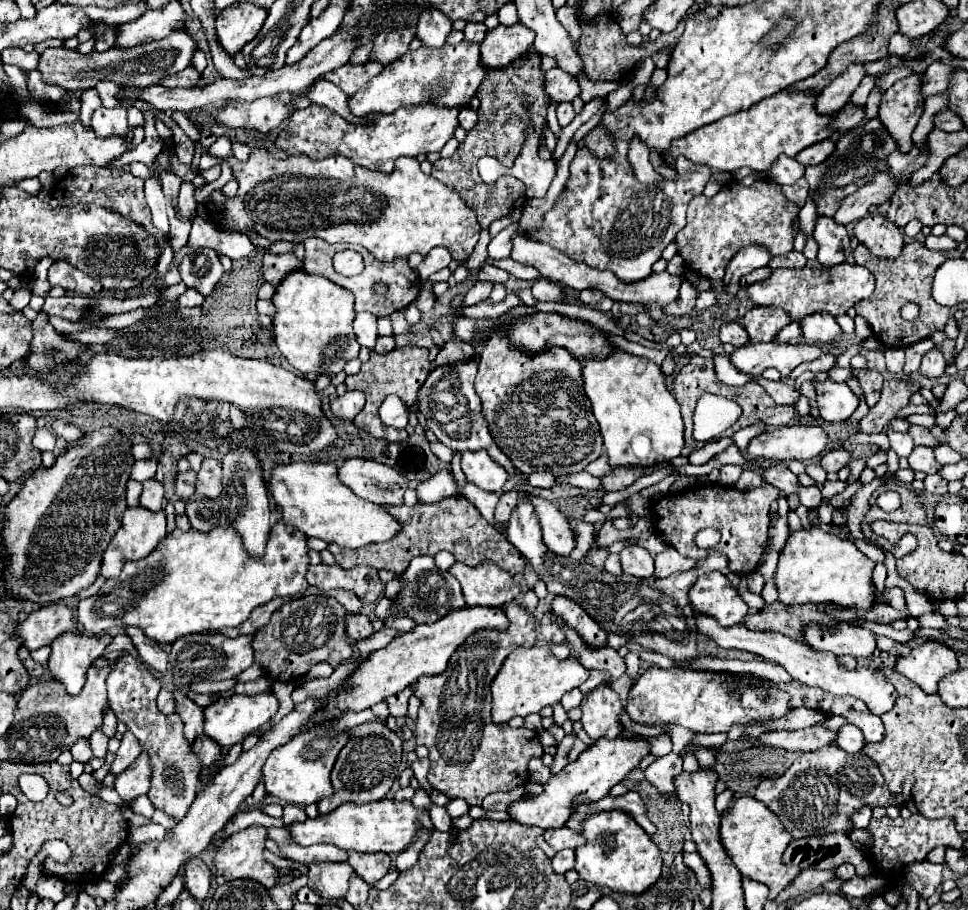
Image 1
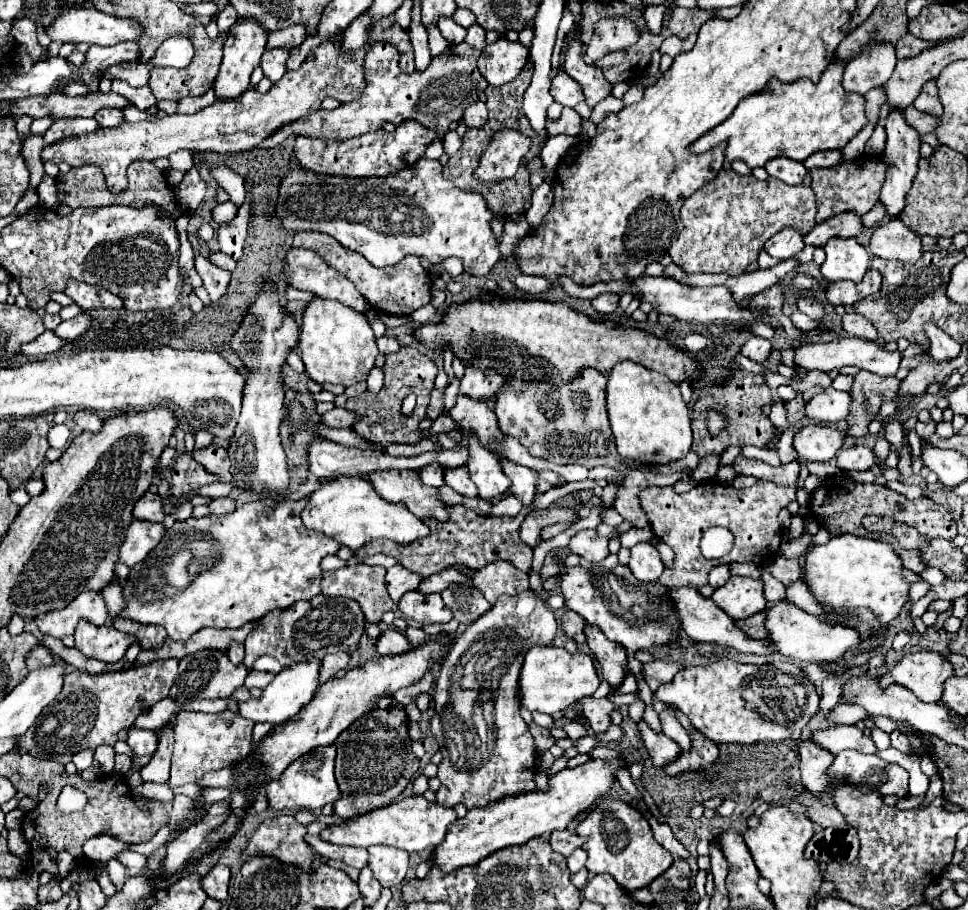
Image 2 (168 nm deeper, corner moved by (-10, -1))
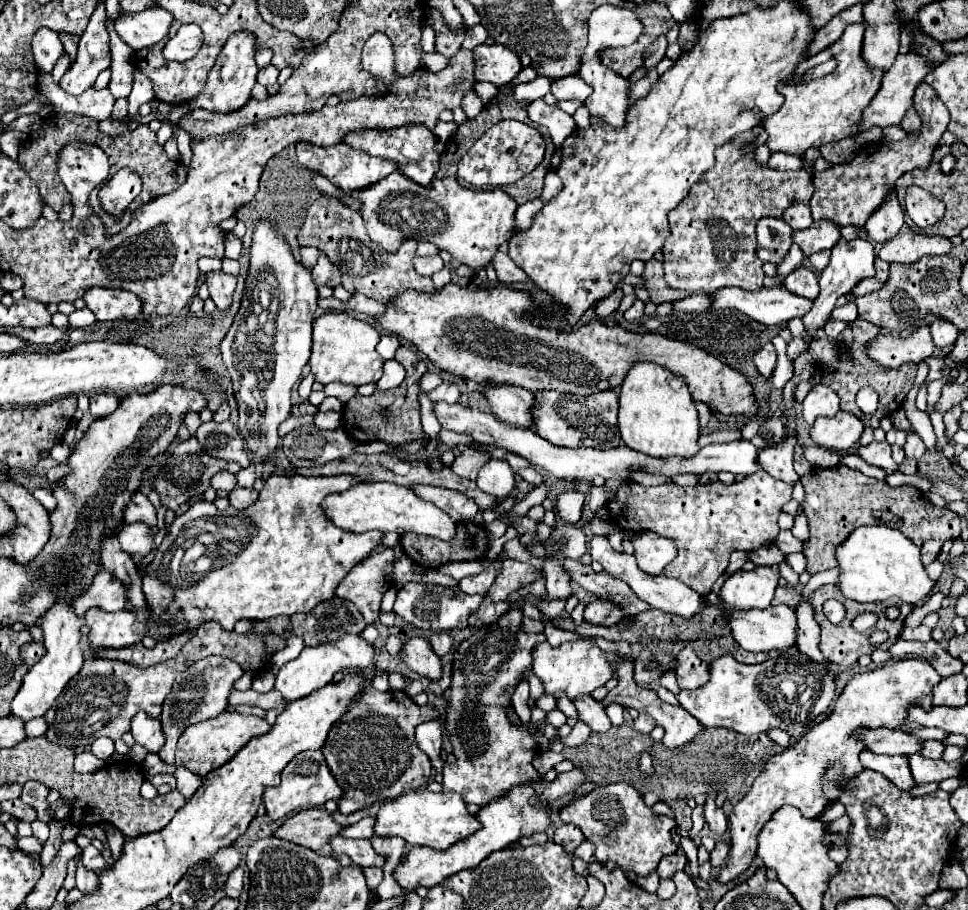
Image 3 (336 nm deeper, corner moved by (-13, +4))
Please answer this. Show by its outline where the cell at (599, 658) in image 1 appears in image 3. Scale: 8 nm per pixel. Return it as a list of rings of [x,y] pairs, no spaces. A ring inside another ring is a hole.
[[[685,647],[677,657],[677,669],[675,669],[675,675],[677,675],[677,683],[681,689],[695,689],[695,687],[701,687],[707,679],[709,679],[709,671],[707,671],[707,663],[701,661],[693,649]]]

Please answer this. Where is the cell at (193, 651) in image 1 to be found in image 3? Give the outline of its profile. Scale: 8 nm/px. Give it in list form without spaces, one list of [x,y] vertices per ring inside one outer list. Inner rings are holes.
[[[211,655],[205,657],[193,665],[189,665],[185,671],[181,671],[173,683],[171,693],[167,695],[165,703],[163,703],[163,715],[161,715],[161,723],[163,723],[163,733],[165,733],[165,745],[159,751],[159,757],[163,763],[173,765],[175,763],[175,745],[179,735],[183,733],[185,727],[189,727],[189,723],[199,723],[205,719],[211,719],[215,715],[219,715],[221,711],[225,711],[227,707],[227,697],[231,687],[235,685],[235,681],[243,675],[243,669],[239,663],[219,657],[219,655]]]

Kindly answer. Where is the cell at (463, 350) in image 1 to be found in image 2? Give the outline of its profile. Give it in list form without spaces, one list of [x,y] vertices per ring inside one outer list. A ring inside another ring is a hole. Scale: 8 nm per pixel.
[[[466,366],[464,378],[460,382],[460,394],[474,400],[494,400],[496,392],[504,386],[504,378],[494,370],[476,370]]]

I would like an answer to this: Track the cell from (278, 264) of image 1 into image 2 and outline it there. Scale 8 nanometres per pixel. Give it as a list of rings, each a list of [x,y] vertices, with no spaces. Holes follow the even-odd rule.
[[[290,248],[286,254],[286,272],[284,274],[286,274],[288,284],[298,290],[310,290],[320,298],[338,300],[344,306],[348,306],[356,312],[362,312],[362,314],[368,310],[368,302],[360,296],[360,292],[356,292],[354,284],[346,276],[340,276],[340,272],[336,272],[332,266],[328,266],[324,262],[324,258],[318,256],[316,252],[310,252],[306,248]]]

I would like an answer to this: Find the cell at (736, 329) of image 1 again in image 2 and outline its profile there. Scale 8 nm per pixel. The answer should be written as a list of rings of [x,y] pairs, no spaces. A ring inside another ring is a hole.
[[[758,336],[750,338],[750,340],[742,346],[742,354],[744,354],[746,358],[754,360],[754,362],[766,362],[768,356],[770,356],[770,352],[772,352],[770,342],[764,340],[764,338],[758,338]]]

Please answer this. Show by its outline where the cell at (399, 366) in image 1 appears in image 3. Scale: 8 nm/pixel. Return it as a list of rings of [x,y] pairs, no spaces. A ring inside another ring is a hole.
[[[399,347],[395,359],[407,371],[407,377],[399,387],[389,391],[375,391],[369,397],[363,397],[357,393],[343,407],[343,429],[359,443],[383,441],[389,445],[399,445],[399,443],[409,443],[425,435],[421,429],[421,419],[419,419],[419,395],[421,395],[419,381],[429,371],[427,363],[409,347]]]

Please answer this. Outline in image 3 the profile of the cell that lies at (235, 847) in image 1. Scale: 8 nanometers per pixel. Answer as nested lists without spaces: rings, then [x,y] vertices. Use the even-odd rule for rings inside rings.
[[[311,807],[289,817],[273,835],[307,847],[319,855],[331,855],[333,851],[327,839],[331,839],[331,835],[337,835],[339,829],[341,825],[331,819],[327,809]]]

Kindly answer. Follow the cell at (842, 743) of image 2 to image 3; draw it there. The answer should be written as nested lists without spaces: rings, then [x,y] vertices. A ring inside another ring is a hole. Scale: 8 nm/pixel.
[[[861,727],[861,731],[853,733],[855,739],[863,741],[863,745],[869,751],[881,753],[881,755],[905,755],[905,753],[919,753],[921,741],[907,735],[901,729],[887,729],[887,727],[879,727],[879,729],[869,729],[869,727]]]

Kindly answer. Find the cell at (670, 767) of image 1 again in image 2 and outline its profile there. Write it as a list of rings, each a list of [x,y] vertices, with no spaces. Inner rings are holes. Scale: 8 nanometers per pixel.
[[[644,720],[638,722],[638,732],[644,740],[644,746],[654,762],[654,766],[664,766],[668,760],[674,760],[680,754],[680,746],[664,734],[656,734]]]

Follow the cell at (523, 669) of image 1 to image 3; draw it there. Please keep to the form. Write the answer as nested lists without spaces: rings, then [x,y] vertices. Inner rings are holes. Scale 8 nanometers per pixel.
[[[545,641],[537,643],[531,655],[533,655],[533,673],[541,679],[545,693],[551,697],[559,697],[561,693],[565,693],[573,701],[577,695],[593,693],[597,687],[603,687],[613,675],[607,655],[601,649],[593,647],[589,641],[569,641],[557,649]]]

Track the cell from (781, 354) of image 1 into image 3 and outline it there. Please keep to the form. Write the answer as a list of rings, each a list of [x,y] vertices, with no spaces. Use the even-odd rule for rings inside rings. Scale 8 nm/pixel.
[[[919,327],[907,339],[901,339],[897,333],[881,333],[871,339],[865,347],[869,359],[879,363],[885,369],[897,369],[899,365],[913,361],[925,361],[933,355],[935,345],[931,343],[931,335],[927,327]]]

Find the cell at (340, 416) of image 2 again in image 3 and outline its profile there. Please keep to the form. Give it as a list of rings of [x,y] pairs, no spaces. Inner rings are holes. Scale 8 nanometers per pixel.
[[[319,411],[315,415],[315,427],[319,429],[339,429],[341,427],[341,413],[337,411]]]

